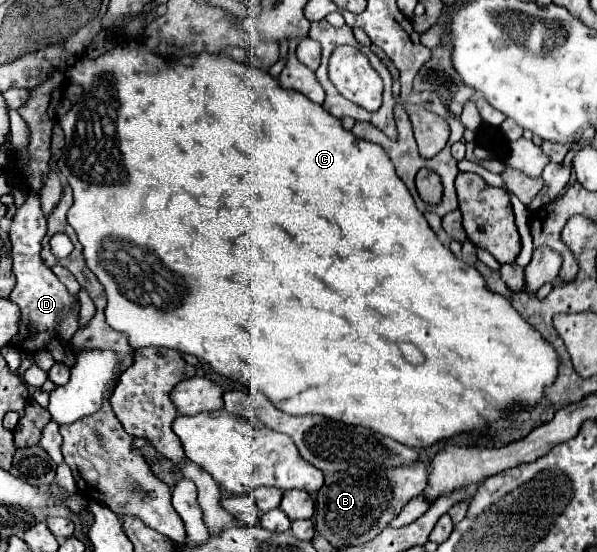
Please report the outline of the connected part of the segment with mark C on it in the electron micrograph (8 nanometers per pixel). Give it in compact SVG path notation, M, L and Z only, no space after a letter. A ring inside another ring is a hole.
M131 38L123 44L119 44L117 48L101 54L99 58L95 60L87 60L87 58L79 58L69 70L67 70L67 80L69 82L75 82L75 84L81 84L83 86L83 96L79 102L75 102L71 106L71 110L67 110L63 116L57 118L57 124L61 126L63 134L65 134L65 146L63 146L63 154L57 162L57 168L61 172L61 176L65 178L65 182L73 188L73 206L67 214L67 222L75 228L77 232L77 238L79 242L83 244L83 256L85 256L85 262L89 266L89 270L97 276L97 280L103 284L105 288L105 294L107 294L107 308L105 308L105 318L107 318L107 324L113 328L113 330L119 330L119 332L125 332L129 334L129 346L131 346L131 356L137 354L137 350L141 348L149 348L149 346L165 346L165 348L173 348L173 350L181 350L185 354L193 354L197 356L201 362L207 362L217 374L225 376L225 378L231 378L231 380L237 380L245 386L251 386L253 384L253 378L257 378L257 388L285 414L321 414L321 416L327 416L327 418L333 418L333 420L341 420L345 424L353 424L353 426L363 426L363 428L369 428L373 432L379 432L379 434L385 434L401 444L407 444L407 446L413 446L413 448L427 448L443 438L449 438L449 436L455 436L459 432L465 432L465 430L473 430L473 428L481 428L485 424L489 424L493 418L499 418L501 416L501 410L509 408L511 404L523 404L523 406L531 406L535 400L541 398L543 394L543 388L549 386L549 382L553 382L553 378L557 376L557 366L559 366L559 358L557 358L557 352L553 350L553 346L549 346L549 342L545 342L537 330L533 330L515 310L513 306L509 306L509 302L493 292L489 292L485 288L485 280L481 278L481 274L473 268L473 272L469 272L469 266L459 262L449 248L445 248L435 232L429 228L425 216L415 208L415 202L407 190L407 186L401 182L401 178L397 178L395 170L393 170L393 164L389 162L389 156L385 154L385 150L373 142L367 142L367 140L361 140L361 138L355 138L351 132L347 132L341 124L339 118L333 118L329 112L323 110L323 106L311 102L309 98L305 98L301 92L295 92L295 90L285 90L279 86L279 82L255 68L255 66L249 66L249 64L241 64L241 62L235 62L231 60L229 56L225 54L197 54L197 56L183 56L183 58L177 58L177 60L165 60L163 56L159 54L153 54L153 52L147 52L145 44L139 40L139 38ZM395 342L413 342L425 356L425 362L423 366L411 366L409 362L403 360L399 348L395 346Z

